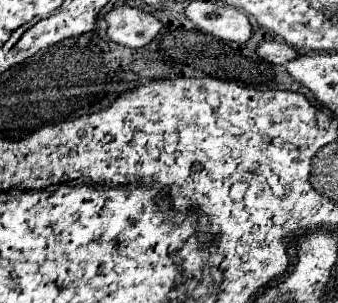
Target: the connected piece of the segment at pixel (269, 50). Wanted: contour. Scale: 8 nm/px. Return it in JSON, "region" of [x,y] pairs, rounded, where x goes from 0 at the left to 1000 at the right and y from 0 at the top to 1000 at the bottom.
{"region":[[[778,132],[778,139],[766,139],[754,172],[760,172],[766,191],[778,191],[790,205],[808,205],[808,211],[843,211],[861,191],[885,185],[855,145],[820,139],[820,132]]]}

